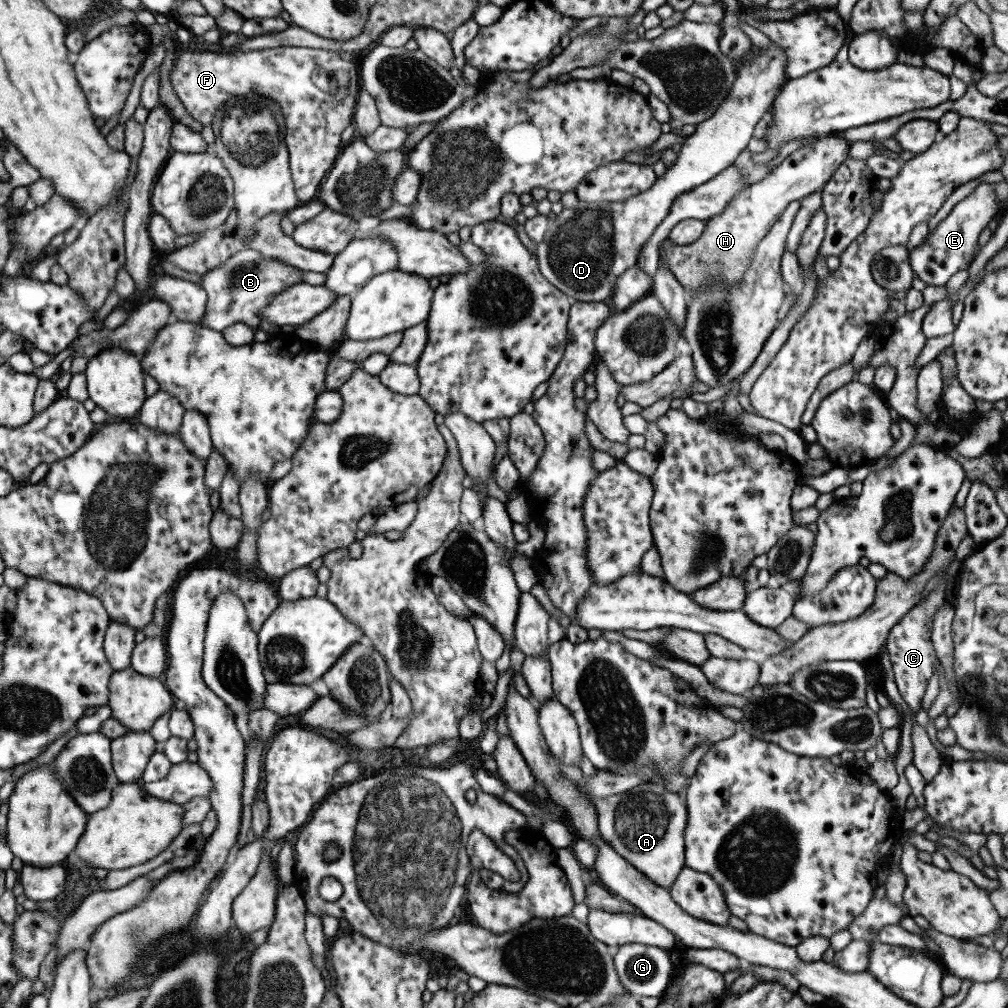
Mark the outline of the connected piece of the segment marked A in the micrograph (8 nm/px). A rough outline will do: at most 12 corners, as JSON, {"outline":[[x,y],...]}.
{"outline":[[662,782],[593,798],[602,840],[668,889],[687,808]]}

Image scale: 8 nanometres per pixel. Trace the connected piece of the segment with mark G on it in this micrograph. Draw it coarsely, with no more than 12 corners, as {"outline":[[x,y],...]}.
{"outline":[[625,944],[612,963],[625,992],[662,996],[675,951]]}

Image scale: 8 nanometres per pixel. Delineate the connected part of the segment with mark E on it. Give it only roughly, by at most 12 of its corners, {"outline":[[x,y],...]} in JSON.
{"outline":[[979,182],[910,252],[914,276],[944,286],[967,268],[999,209]]}

